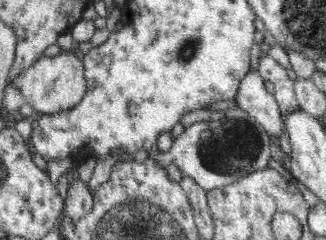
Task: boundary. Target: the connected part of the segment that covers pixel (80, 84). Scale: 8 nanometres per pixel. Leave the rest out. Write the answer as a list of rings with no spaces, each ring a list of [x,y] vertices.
[[[63,51],[57,56],[42,55],[26,69],[17,81],[23,101],[33,110],[36,116],[54,115],[73,109],[87,91],[86,75],[83,63],[71,52]]]

